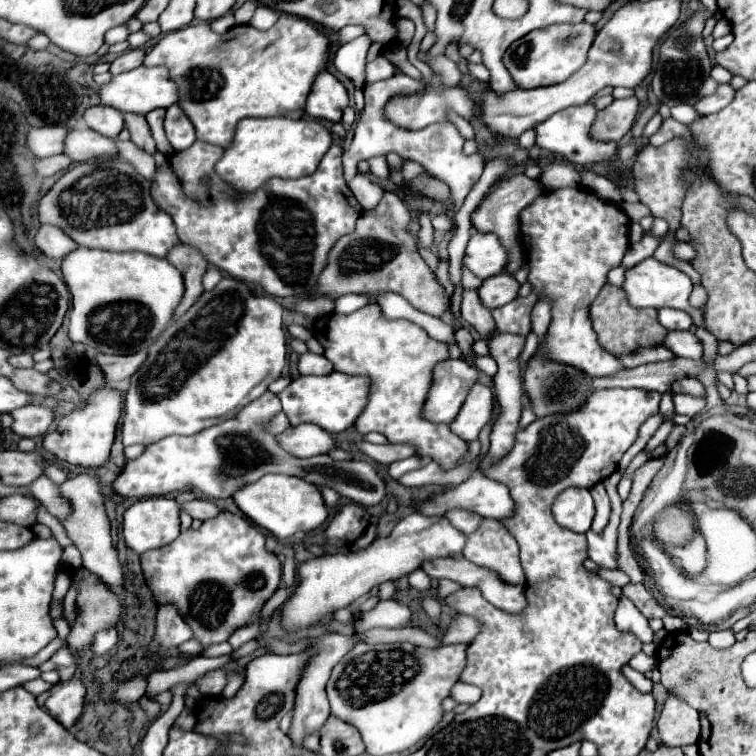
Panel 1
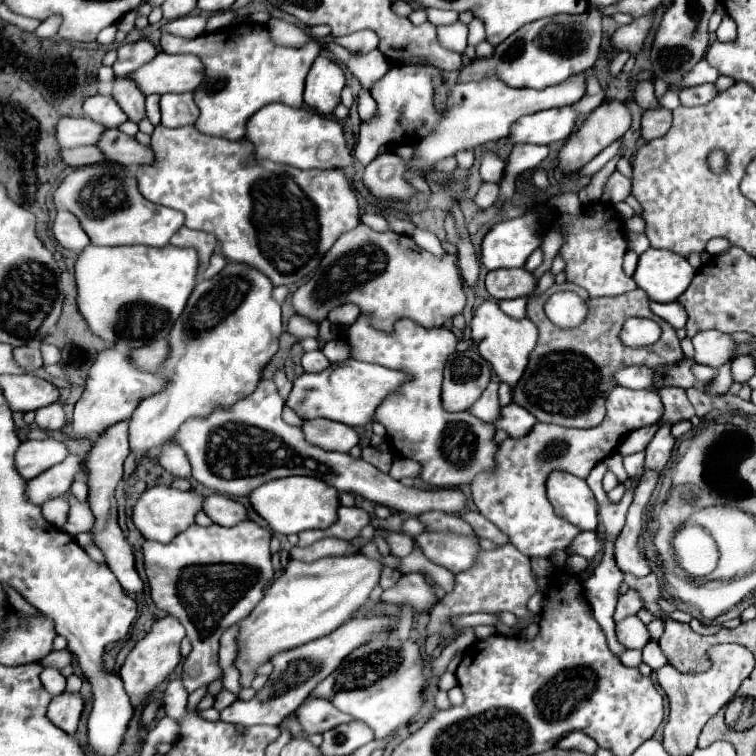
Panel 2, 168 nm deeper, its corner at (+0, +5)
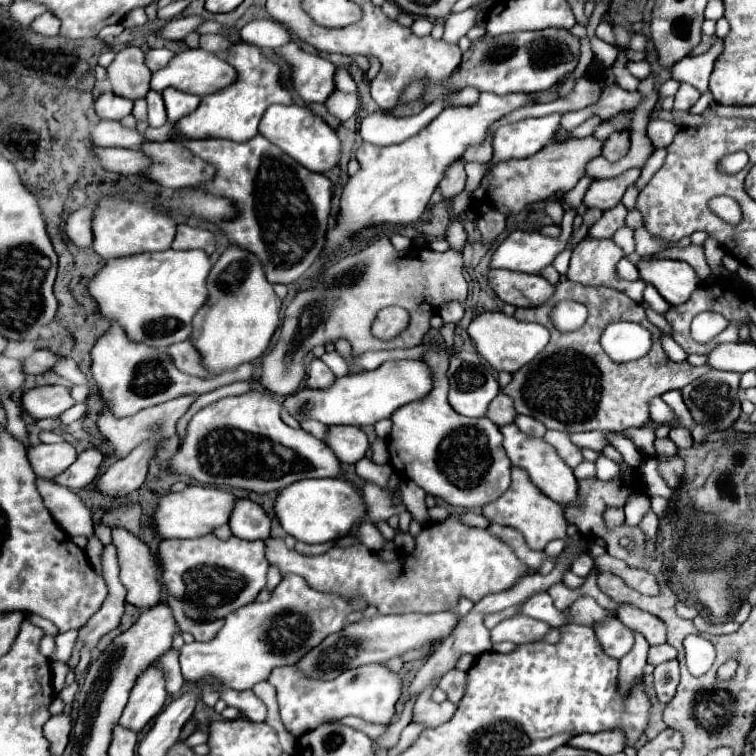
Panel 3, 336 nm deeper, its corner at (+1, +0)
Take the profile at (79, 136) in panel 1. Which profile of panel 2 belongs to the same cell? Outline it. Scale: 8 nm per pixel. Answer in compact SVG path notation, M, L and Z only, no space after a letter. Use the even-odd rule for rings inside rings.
M117 128L107 130L97 146L109 160L123 164L123 166L131 166L131 164L145 166L145 164L155 162L155 154L151 146L139 144L133 136L127 136Z

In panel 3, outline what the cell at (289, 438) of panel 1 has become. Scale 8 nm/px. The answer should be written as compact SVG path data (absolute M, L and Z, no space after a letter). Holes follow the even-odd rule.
M332 425L326 429L324 443L332 447L336 457L342 463L356 463L364 457L368 449L368 437L360 427L346 427L346 425Z

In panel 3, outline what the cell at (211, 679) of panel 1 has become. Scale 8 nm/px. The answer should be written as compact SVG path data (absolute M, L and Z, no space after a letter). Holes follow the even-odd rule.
M382 663L348 669L332 681L312 681L300 675L300 671L294 667L276 667L268 681L278 691L282 723L296 737L316 729L328 719L342 719L346 715L354 715L378 725L388 725L396 713L396 701L402 693L402 677Z

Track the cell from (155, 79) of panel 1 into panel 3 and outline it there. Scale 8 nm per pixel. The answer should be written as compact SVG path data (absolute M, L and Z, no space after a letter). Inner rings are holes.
M186 49L186 51L178 53L178 55L174 55L166 67L162 67L156 73L152 73L150 87L154 91L158 91L158 93L162 93L168 87L174 87L178 91L202 97L202 95L218 91L220 87L226 87L234 79L236 79L236 71L228 63L224 63L222 59L218 59L214 53L204 51L204 49Z

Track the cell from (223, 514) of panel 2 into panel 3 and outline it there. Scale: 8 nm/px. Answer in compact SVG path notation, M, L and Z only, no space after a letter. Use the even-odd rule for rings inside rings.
M238 499L230 511L228 525L232 529L232 535L240 539L262 539L266 541L270 537L270 517L264 513L264 509L248 499Z

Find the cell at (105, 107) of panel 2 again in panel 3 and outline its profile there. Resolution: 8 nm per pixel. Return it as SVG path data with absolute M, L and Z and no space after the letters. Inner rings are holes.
M110 91L102 93L96 99L96 115L100 119L108 119L108 121L120 121L126 115L132 113L132 101L128 99L120 99L118 95L112 95Z

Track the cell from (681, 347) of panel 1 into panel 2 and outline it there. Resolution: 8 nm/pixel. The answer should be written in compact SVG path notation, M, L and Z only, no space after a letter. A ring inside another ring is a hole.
M705 330L693 338L695 346L695 362L707 364L711 368L719 368L729 362L737 354L737 342L729 334L721 334L719 330Z

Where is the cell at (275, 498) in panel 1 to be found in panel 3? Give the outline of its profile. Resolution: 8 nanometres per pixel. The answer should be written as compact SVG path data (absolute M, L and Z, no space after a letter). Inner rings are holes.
M302 479L300 483L292 483L278 493L274 513L284 531L296 541L326 543L348 535L352 523L364 519L366 505L346 479Z

